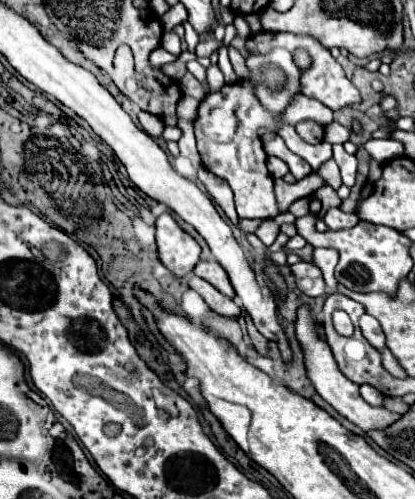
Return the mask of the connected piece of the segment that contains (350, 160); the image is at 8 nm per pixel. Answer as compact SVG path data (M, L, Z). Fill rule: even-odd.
M333 145L333 159L337 161L337 165L339 165L339 169L341 169L343 185L353 187L353 183L355 183L355 173L357 173L357 159L355 159L355 155L345 153L343 145Z

